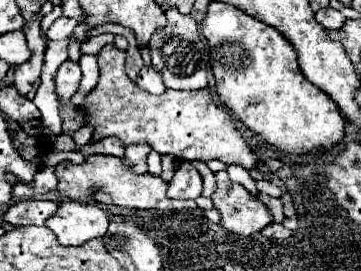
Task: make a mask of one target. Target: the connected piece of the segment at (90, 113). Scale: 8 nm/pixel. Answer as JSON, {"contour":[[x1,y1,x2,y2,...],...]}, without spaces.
{"contour":[[106,44,98,54,98,68,100,68,100,76,98,76,98,84,96,88,84,98,84,104,80,106,80,112,84,114,84,124,94,128,92,140,90,144,106,138,106,136,116,136,118,140,122,140,126,146,128,144,138,144,140,140,144,140,146,144,150,144,152,150,160,152,160,154,172,154,178,160,212,160,218,158,224,164,240,164,244,168,254,168,258,164,258,156,250,150,250,146,246,144,246,140,240,136,240,132,236,130,228,110,224,106,220,106,214,96,210,94,210,88,202,88,202,90,166,90,162,96,152,96,148,92,144,92,142,88,138,88,136,82,132,82,124,70,124,58,126,52,116,48,114,44]]}

